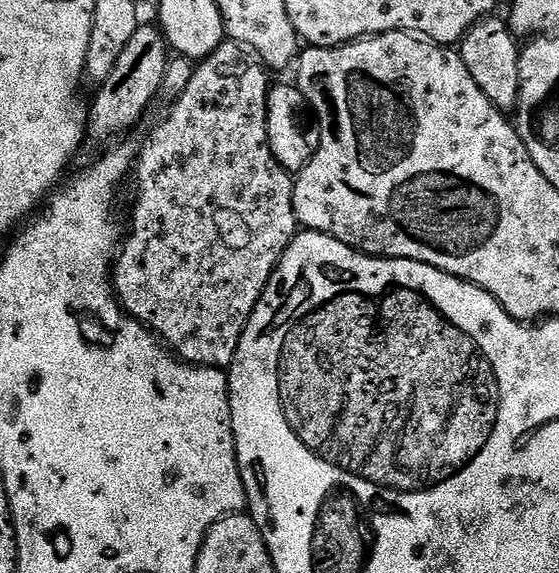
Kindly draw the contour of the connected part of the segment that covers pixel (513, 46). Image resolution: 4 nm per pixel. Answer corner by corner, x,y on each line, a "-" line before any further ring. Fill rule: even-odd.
487,17
482,19
463,37
460,54
464,65
468,65
468,73
472,73
472,81
480,85
480,93
492,101
492,105
503,113
510,113
517,108
520,97
520,50
519,40
505,18

